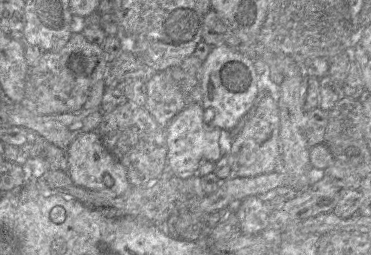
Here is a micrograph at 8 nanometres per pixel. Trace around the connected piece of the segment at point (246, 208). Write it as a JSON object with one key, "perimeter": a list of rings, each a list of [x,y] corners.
{"perimeter":[[[248,196],[240,202],[233,202],[228,209],[233,210],[240,222],[240,233],[253,235],[260,233],[268,225],[268,213],[258,196]]]}

